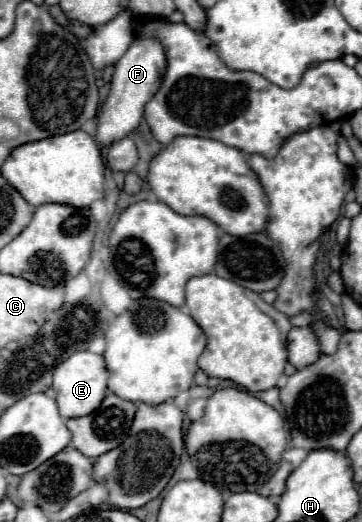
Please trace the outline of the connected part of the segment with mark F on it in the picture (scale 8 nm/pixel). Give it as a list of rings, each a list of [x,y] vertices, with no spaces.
[[[135,39],[127,53],[115,63],[115,73],[109,83],[109,95],[97,113],[97,131],[95,141],[101,147],[111,147],[115,141],[127,137],[137,129],[145,103],[157,93],[161,77],[165,73],[165,53],[159,41],[153,39]]]

